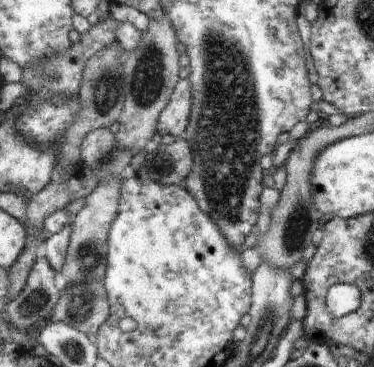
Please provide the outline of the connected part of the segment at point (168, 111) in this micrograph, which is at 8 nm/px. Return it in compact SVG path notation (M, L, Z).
M179 79L173 88L169 103L165 106L165 109L160 113L157 131L163 135L175 135L175 137L181 137L188 127L188 121L192 115L192 84L188 80Z

